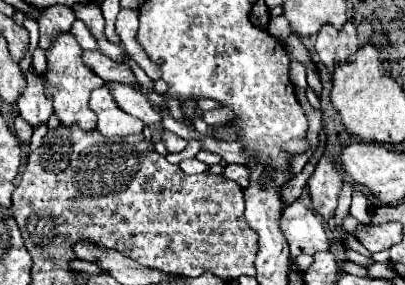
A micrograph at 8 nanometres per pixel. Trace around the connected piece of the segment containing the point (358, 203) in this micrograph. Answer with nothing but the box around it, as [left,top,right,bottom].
[351,191,369,223]

